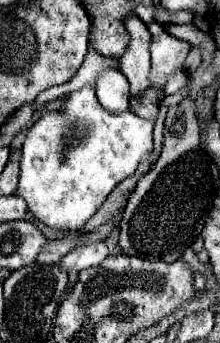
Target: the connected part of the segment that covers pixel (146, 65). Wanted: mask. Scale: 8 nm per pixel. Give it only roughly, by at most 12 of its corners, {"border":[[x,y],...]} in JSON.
{"border":[[138,16],[126,22],[120,70],[136,96],[150,86],[152,36]]}

